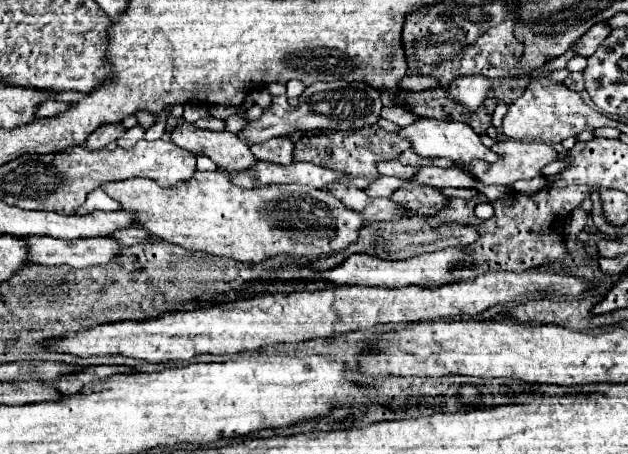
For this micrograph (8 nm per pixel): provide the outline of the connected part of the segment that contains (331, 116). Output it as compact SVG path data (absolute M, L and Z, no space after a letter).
M333 81L333 83L315 83L311 87L305 87L301 93L301 103L299 107L291 107L287 103L285 95L273 97L273 103L269 109L263 111L259 119L249 119L245 117L247 125L237 133L243 143L255 145L263 143L269 137L279 137L295 131L311 131L311 129L339 129L339 131L349 131L349 129L361 129L365 125L377 123L381 117L381 99L379 91L373 87L367 87L365 83L347 83L347 81Z

